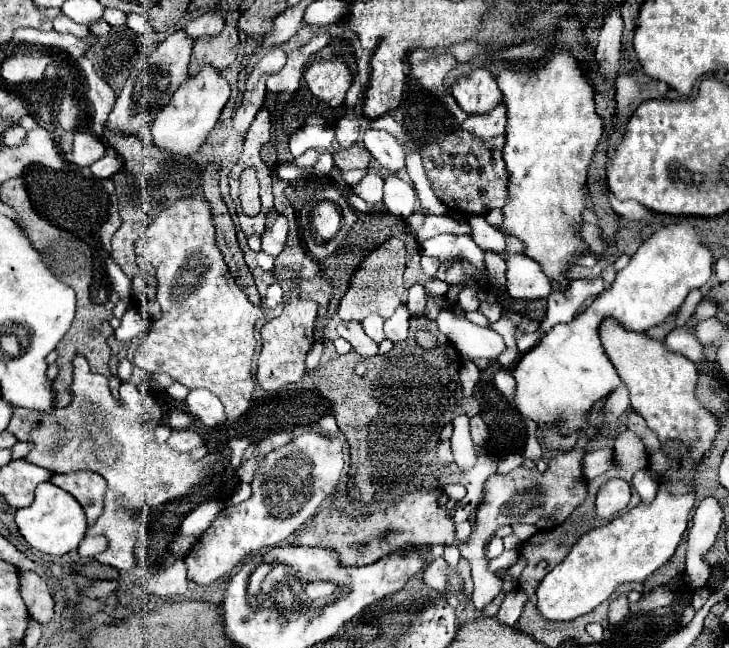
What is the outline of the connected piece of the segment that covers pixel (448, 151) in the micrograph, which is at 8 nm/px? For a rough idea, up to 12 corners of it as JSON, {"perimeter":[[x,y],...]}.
{"perimeter":[[503,136],[423,146],[435,196],[465,214],[505,204]]}

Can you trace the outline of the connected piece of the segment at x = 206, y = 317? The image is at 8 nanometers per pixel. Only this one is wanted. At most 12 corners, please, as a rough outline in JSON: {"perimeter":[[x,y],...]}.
{"perimeter":[[211,206],[151,222],[163,314],[135,364],[249,408],[255,324]]}

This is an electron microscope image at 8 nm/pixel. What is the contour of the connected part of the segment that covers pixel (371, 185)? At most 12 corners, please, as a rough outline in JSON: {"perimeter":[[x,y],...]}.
{"perimeter":[[367,172],[353,192],[377,206],[383,202],[383,178]]}

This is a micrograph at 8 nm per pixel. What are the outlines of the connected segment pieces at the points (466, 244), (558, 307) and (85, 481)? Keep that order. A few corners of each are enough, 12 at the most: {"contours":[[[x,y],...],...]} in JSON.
{"contours":[[[441,234],[421,242],[421,254],[439,260],[463,256],[483,266],[471,236]],[[581,278],[553,290],[539,332],[575,318],[579,306],[605,290],[605,280]],[[95,472],[53,474],[81,506],[87,526],[103,512],[105,480]]]}

